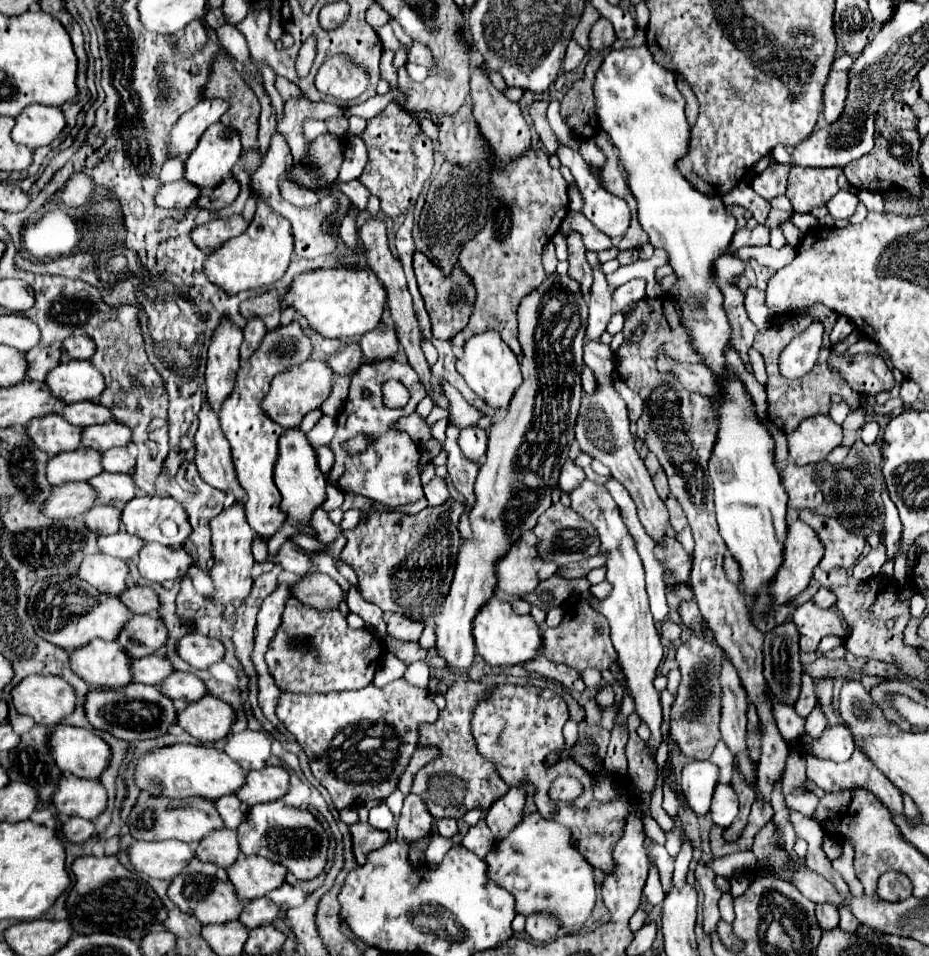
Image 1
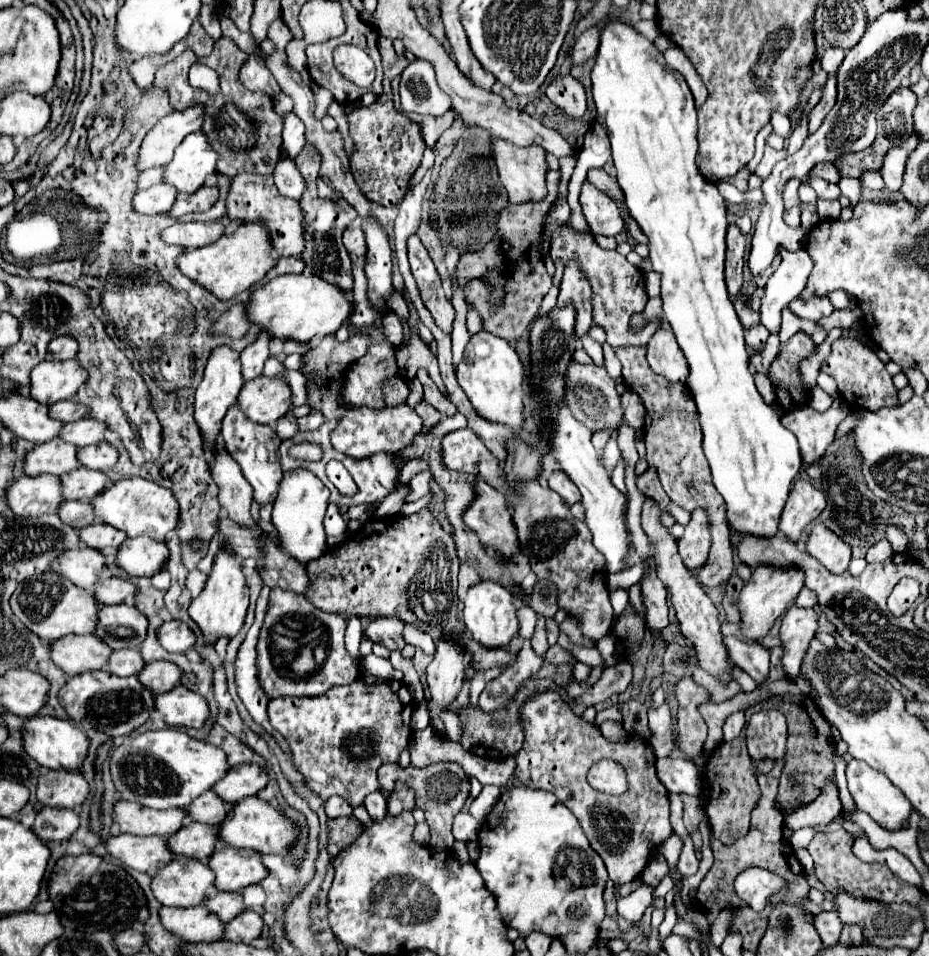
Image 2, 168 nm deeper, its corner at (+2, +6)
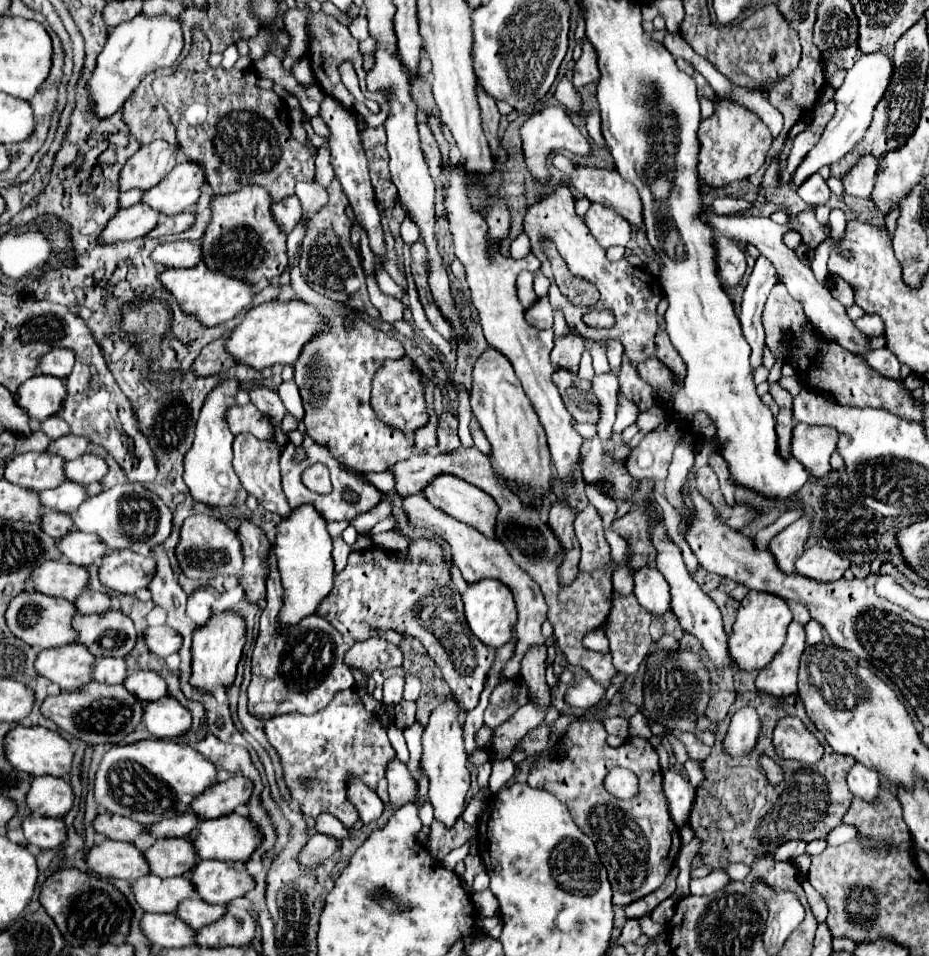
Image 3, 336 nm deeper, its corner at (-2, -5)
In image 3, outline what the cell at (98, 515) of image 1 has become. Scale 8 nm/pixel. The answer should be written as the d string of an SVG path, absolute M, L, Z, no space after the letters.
M44 512L38 524L40 524L42 532L46 532L48 536L52 536L56 540L62 538L62 536L66 536L74 528L72 518L66 516L66 514L58 514L58 512Z

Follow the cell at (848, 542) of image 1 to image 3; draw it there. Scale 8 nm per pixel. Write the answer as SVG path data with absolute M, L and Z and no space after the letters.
M816 544L798 558L794 572L798 572L800 576L806 576L806 578L814 578L816 582L834 582L834 580L842 578L844 570L848 566L850 566L848 560L844 560L836 552Z

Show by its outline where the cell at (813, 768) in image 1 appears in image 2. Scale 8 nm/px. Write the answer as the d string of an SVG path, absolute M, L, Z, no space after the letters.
M826 779L824 787L822 787L822 795L806 805L806 807L798 807L798 811L794 811L788 817L788 825L792 829L800 829L804 825L818 825L818 823L830 823L838 813L842 811L842 803L840 803L840 793L838 793L838 785L834 779Z

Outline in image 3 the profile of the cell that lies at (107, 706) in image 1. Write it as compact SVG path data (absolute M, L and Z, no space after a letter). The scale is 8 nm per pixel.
M88 682L82 686L82 690L76 692L60 692L56 696L48 696L40 712L44 718L50 718L58 728L68 732L70 736L82 740L84 744L120 744L122 738L142 722L144 704L134 698L122 684L100 684L100 682Z

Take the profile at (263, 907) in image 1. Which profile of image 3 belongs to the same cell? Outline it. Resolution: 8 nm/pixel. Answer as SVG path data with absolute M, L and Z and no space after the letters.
M192 896L192 898L186 898L186 902L182 902L182 906L178 906L178 910L174 914L178 918L182 918L182 922L186 922L188 926L200 928L200 926L216 922L218 918L222 918L224 912L226 912L226 906L208 904L208 902L200 900L198 896Z

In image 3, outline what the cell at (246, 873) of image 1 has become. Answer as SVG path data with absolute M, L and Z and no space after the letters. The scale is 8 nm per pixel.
M198 860L190 872L190 882L194 882L194 892L212 904L228 904L234 898L246 896L256 886L244 868L218 860Z

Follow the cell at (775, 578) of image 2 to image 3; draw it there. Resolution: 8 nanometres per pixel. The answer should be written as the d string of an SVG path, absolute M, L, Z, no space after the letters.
M748 592L746 598L740 602L738 618L734 622L734 630L728 636L728 654L732 660L732 666L736 666L742 672L754 672L762 670L770 660L776 656L776 652L782 648L786 638L786 628L792 622L792 612L786 604L786 600L766 594L766 592Z

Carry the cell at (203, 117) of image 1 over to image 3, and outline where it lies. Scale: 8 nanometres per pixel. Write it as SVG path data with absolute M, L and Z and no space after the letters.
M154 140L146 146L142 146L136 154L128 158L120 172L120 192L138 188L138 190L150 190L176 164L176 154L180 152L178 146L172 146L164 140Z

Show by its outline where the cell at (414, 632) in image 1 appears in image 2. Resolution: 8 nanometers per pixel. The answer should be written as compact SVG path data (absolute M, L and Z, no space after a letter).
M378 617L378 619L372 619L370 625L366 627L366 637L372 643L382 643L390 651L394 651L394 649L404 649L406 645L402 631L404 631L404 625L400 619Z

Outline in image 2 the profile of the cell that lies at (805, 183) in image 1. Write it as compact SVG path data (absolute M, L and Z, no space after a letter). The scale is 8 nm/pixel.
M790 179L790 183L786 183L782 195L784 195L784 205L788 209L798 205L798 179Z

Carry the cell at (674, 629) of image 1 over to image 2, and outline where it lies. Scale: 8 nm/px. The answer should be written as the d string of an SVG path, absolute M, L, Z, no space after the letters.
M650 565L650 575L642 581L642 593L644 593L644 605L648 611L648 627L654 631L662 631L670 625L668 619L668 603L666 603L666 589L656 577L656 565Z

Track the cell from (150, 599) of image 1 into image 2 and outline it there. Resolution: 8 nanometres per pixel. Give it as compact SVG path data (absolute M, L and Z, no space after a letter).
M104 577L96 583L96 599L102 605L116 605L116 603L124 603L124 601L132 601L134 595L138 593L138 587L132 585L126 579L118 579L118 577Z

